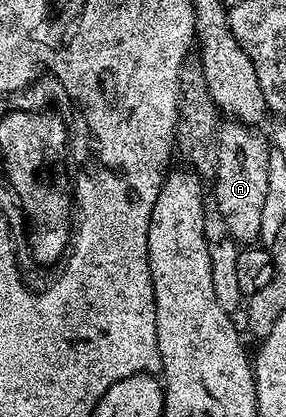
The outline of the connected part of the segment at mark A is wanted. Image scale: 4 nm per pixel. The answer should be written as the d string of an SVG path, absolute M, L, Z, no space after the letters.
M235 119L221 120L216 139L216 209L228 228L227 236L237 243L252 243L260 236L262 227L262 207L266 203L266 183L270 171L269 142L259 137L257 130L250 125L243 125Z

